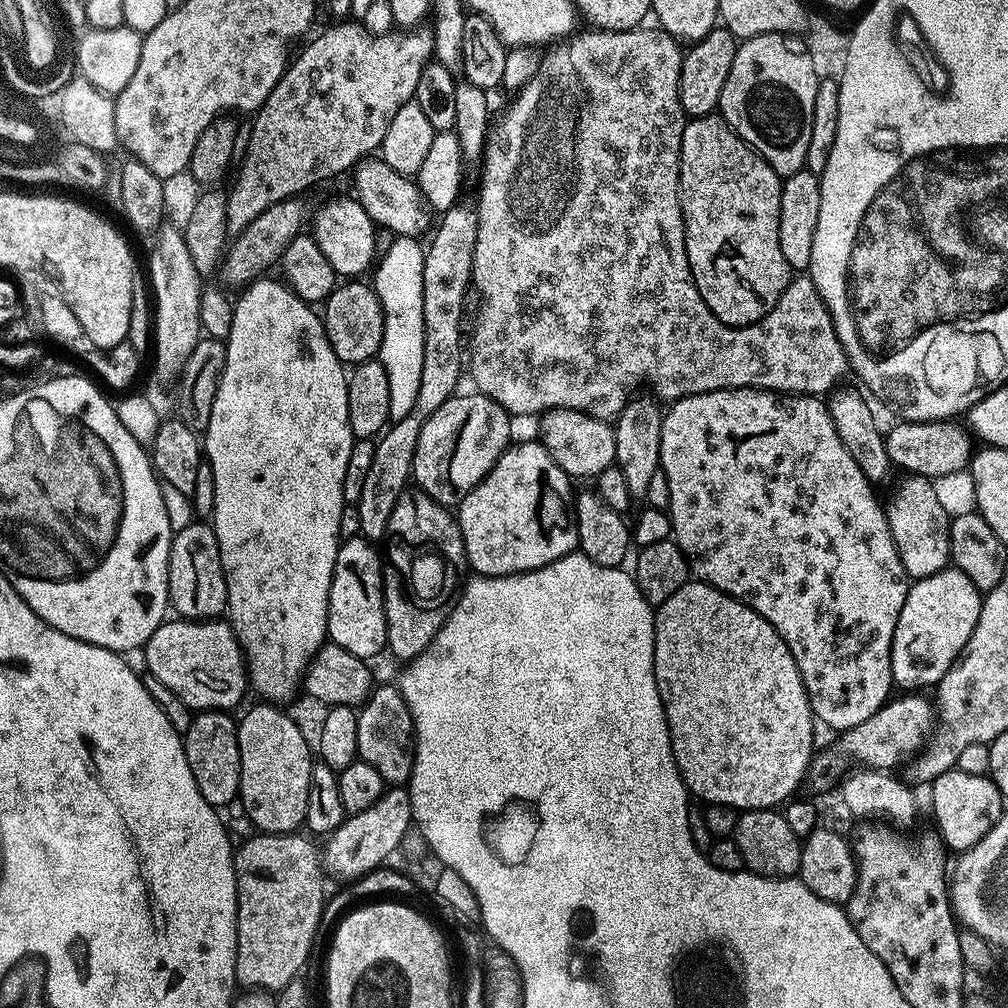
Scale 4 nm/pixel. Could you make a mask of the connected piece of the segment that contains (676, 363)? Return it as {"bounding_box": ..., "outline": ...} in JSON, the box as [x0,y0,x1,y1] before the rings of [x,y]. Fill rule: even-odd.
{"bounding_box":[470,26,849,422],"outline":[[[637,26],[627,28],[625,32],[610,32],[607,30],[588,30],[592,32],[580,32],[569,35],[561,39],[559,43],[547,53],[543,53],[538,70],[522,88],[515,93],[516,101],[508,108],[508,113],[504,116],[504,121],[500,125],[493,127],[489,131],[487,141],[484,146],[484,158],[482,161],[482,171],[478,177],[480,184],[480,205],[474,211],[474,223],[476,225],[476,245],[474,246],[474,258],[472,259],[472,279],[473,283],[480,287],[484,294],[484,306],[480,310],[480,322],[476,326],[476,353],[470,356],[470,368],[472,364],[472,380],[476,383],[475,391],[482,396],[489,396],[494,402],[501,404],[505,410],[513,417],[532,416],[543,414],[549,408],[569,408],[590,414],[599,420],[609,422],[615,421],[620,412],[633,399],[635,390],[639,384],[649,384],[657,401],[671,402],[681,400],[694,394],[706,394],[714,390],[726,390],[727,388],[766,388],[781,394],[826,394],[829,393],[843,378],[844,372],[849,371],[848,356],[844,352],[844,347],[840,344],[840,339],[836,333],[836,327],[829,314],[827,306],[824,304],[820,292],[814,286],[811,275],[800,274],[797,278],[789,279],[788,288],[778,298],[778,302],[768,311],[757,324],[748,324],[744,328],[732,328],[728,324],[723,324],[719,318],[706,306],[702,294],[698,294],[698,286],[692,277],[690,262],[686,254],[686,238],[684,237],[684,215],[680,209],[680,147],[682,146],[682,130],[686,123],[686,113],[680,101],[680,61],[682,59],[682,48],[675,36],[665,32],[659,26]]]}

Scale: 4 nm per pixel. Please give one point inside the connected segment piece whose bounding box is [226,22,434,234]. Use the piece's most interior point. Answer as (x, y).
(331, 109)

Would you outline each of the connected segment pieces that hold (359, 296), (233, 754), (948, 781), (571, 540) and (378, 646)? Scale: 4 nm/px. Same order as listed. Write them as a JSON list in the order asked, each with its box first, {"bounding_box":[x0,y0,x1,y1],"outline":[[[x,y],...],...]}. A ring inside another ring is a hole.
[{"bounding_box":[322,282,383,366],"outline":[[[360,282],[341,283],[322,304],[322,309],[324,308],[324,312],[322,311],[324,333],[334,350],[334,354],[345,366],[355,366],[367,360],[377,359],[383,340],[382,302],[371,283],[356,283]]]},{"bounding_box":[182,710,240,806],"outline":[[[224,710],[197,711],[188,729],[182,733],[186,762],[190,762],[190,774],[194,774],[194,782],[198,782],[202,798],[214,806],[235,801],[240,790],[238,724],[228,716],[231,715]]]},{"bounding_box":[930,770,1006,854],"outline":[[[951,770],[932,780],[930,789],[932,789],[932,812],[936,815],[936,822],[940,826],[938,835],[956,854],[965,852],[970,846],[977,844],[999,822],[1000,814],[1006,808],[1000,791],[988,776],[962,774]]]},{"bounding_box":[458,444,580,576],"outline":[[[518,444],[501,454],[500,461],[477,488],[462,496],[464,513],[459,513],[458,523],[464,539],[464,554],[470,568],[472,564],[473,573],[481,576],[511,576],[513,572],[545,568],[550,562],[577,551],[580,542],[573,481],[552,461],[543,444]]]},{"bounding_box":[327,535,388,662],"outline":[[[361,535],[347,537],[341,543],[328,599],[327,639],[365,662],[388,647],[388,619],[384,609],[385,565],[376,548],[373,541],[365,540]]]}]

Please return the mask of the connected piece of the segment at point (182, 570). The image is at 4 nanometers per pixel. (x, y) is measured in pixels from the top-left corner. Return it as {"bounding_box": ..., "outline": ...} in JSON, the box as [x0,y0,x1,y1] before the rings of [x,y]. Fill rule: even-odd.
{"bounding_box":[168,522,228,622],"outline":[[[194,522],[173,535],[168,555],[168,602],[177,617],[193,622],[209,622],[225,615],[228,578],[220,561],[216,529],[211,523]]]}

